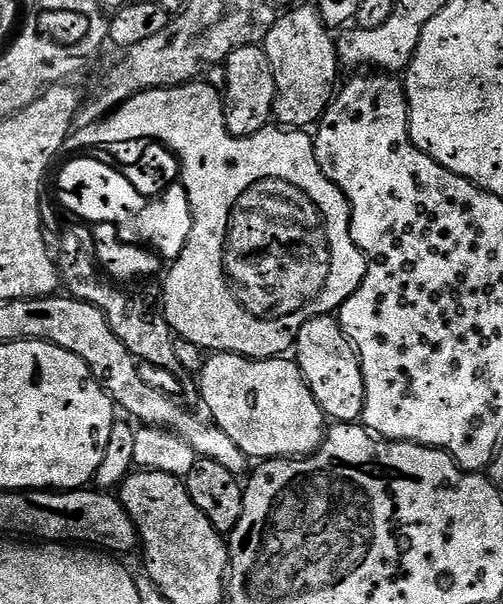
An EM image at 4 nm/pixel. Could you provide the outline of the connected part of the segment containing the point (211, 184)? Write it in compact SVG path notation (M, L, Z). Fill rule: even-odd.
M197 79L172 88L150 89L144 93L134 94L121 107L110 112L104 120L97 122L92 129L92 136L100 141L124 141L124 137L164 137L164 141L168 141L168 145L172 145L172 149L176 149L176 153L180 153L180 157L184 157L184 177L188 177L186 209L187 212L192 212L190 220L195 229L190 231L190 239L186 243L182 255L163 274L165 277L162 312L173 334L212 353L237 353L243 357L257 359L282 357L295 346L298 331L302 331L302 327L307 321L315 317L335 314L340 306L346 303L346 299L350 299L350 295L354 295L354 291L360 286L368 270L368 259L352 238L350 210L348 201L344 198L344 192L333 181L326 179L322 167L318 167L313 134L287 127L269 127L249 137L234 137L224 122L224 99L221 90L217 86L215 89L214 86L207 85L205 81ZM280 285L288 288L284 293L284 297L288 301L280 301ZM295 285L300 289L306 288L307 285L312 288L305 301L300 301L299 291L292 289Z

